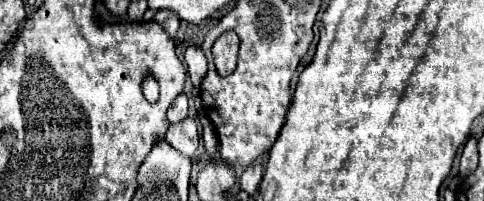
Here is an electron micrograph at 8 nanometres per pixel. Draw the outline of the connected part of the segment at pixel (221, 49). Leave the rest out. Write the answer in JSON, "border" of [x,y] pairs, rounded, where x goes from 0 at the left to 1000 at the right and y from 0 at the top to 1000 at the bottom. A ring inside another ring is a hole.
{"border":[[[471,149],[463,159],[438,229],[438,269],[442,269],[442,318],[455,378],[475,378],[488,338],[488,299],[492,299],[492,229],[496,199],[488,179],[488,159]]]}

